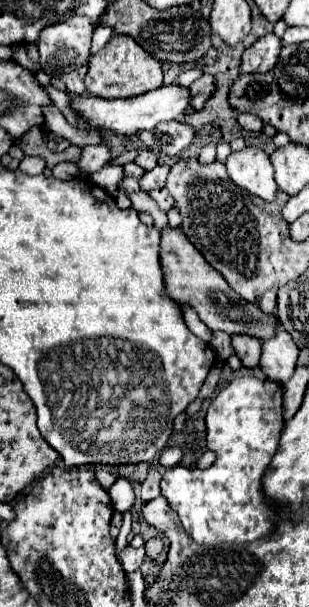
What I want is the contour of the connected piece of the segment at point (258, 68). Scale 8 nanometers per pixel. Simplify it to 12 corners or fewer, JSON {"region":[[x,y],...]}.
{"region":[[274,34],[242,54],[240,72],[270,72],[282,42]]}

